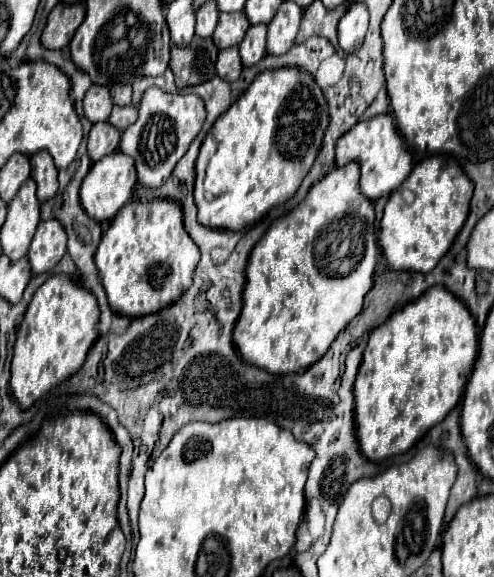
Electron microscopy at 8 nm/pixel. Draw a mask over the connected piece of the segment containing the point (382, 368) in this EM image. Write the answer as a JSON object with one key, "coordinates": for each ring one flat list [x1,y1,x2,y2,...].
{"coordinates":[[434,286,378,326,368,340,354,384,356,436,370,462,412,448,456,406,474,370,478,332,468,308,446,288]]}

